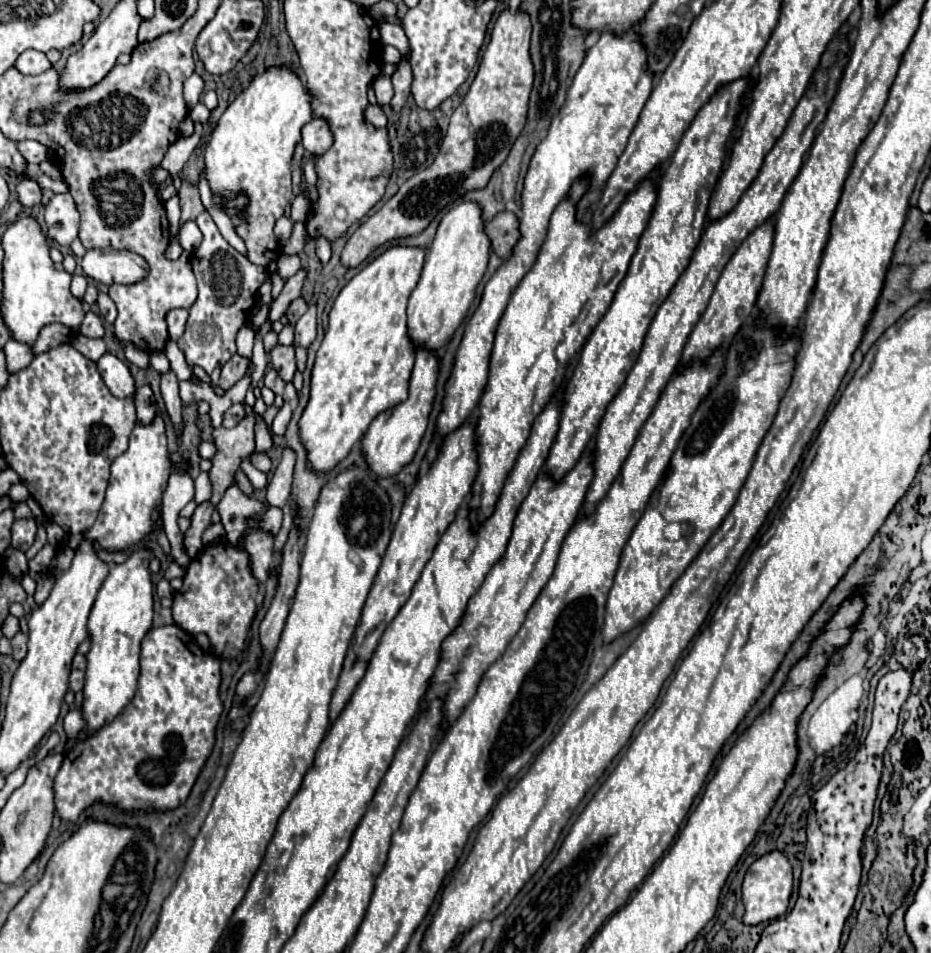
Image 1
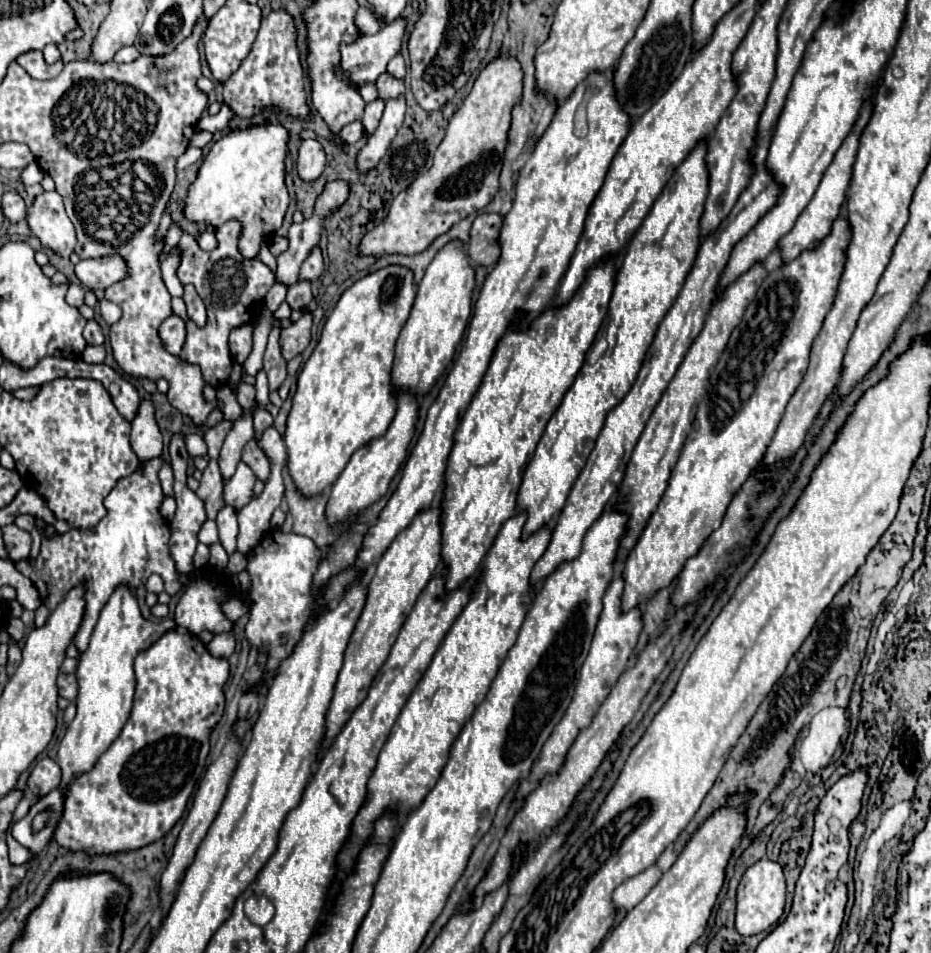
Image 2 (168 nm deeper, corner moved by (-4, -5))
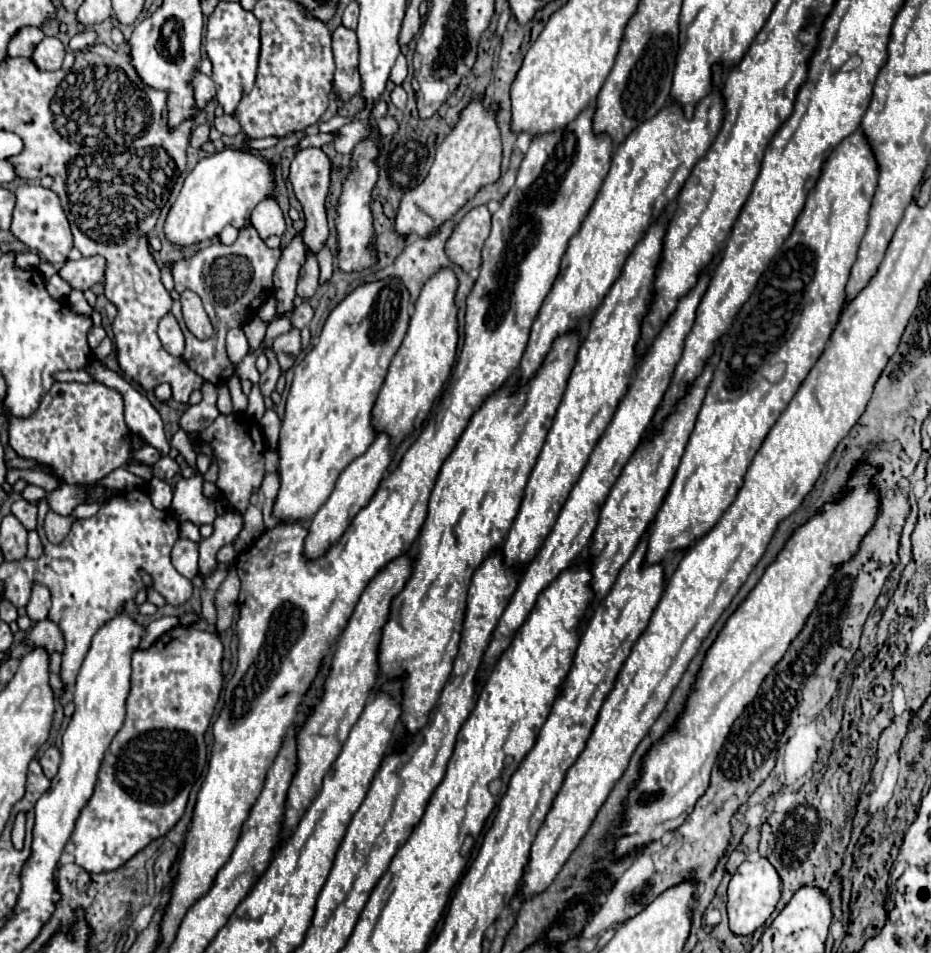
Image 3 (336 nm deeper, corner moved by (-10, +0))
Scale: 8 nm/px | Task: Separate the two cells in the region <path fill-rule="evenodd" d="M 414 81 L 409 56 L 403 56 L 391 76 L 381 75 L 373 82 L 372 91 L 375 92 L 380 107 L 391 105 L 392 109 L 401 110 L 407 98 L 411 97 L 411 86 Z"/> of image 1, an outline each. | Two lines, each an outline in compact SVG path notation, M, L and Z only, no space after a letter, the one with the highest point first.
M403 56L396 66L396 71L391 75L394 88L394 97L390 105L393 110L401 110L407 98L411 97L411 86L414 81L412 66L409 56Z
M381 75L373 82L372 91L375 92L378 105L380 107L390 105L391 99L394 97L394 88L391 76Z

